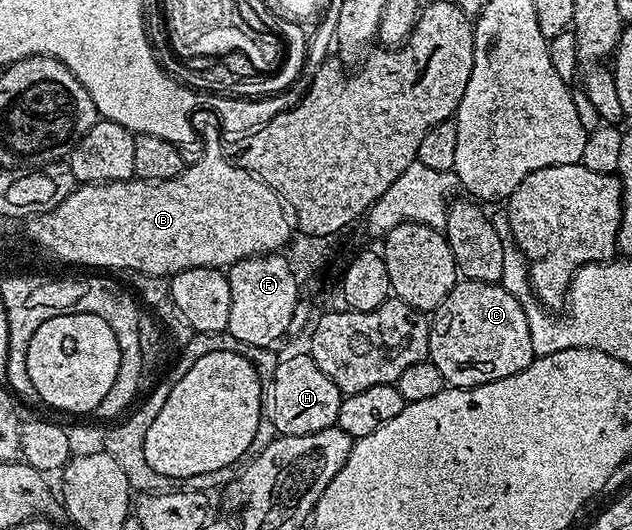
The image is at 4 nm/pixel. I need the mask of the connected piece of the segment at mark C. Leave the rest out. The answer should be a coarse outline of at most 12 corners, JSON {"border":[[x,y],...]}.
{"border":[[459,278],[430,319],[429,362],[452,387],[536,358],[501,283]]}

